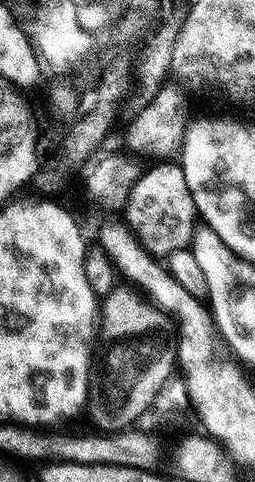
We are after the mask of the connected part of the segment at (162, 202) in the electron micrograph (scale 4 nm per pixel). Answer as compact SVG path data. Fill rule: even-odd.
M170 160L160 162L159 166L145 169L141 178L136 180L124 207L126 224L142 241L142 245L155 256L187 249L200 218L181 165L174 163L173 166Z

